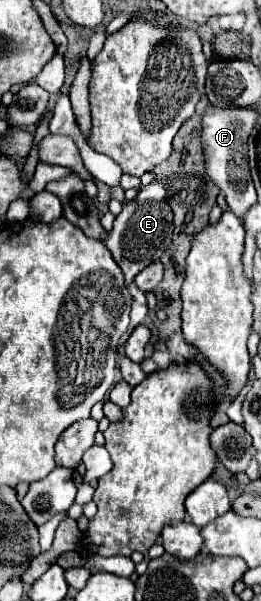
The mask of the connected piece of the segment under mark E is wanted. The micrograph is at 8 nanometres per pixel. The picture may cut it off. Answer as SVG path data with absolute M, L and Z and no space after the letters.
M151 182L149 186L139 190L135 200L123 202L123 210L115 218L113 230L109 232L105 246L111 250L115 262L119 264L127 286L145 266L161 258L161 254L171 246L171 234L173 234L173 212L165 200L163 184Z

